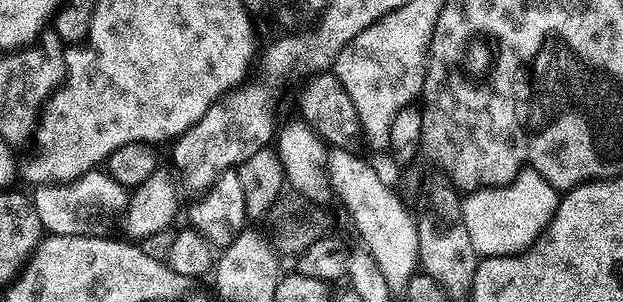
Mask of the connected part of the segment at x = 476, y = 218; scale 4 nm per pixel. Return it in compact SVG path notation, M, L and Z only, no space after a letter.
M530 170L519 173L513 182L503 184L499 188L480 188L463 200L463 217L465 226L469 229L469 239L473 242L473 250L479 252L480 257L488 256L517 256L527 251L535 243L540 234L547 229L547 223L555 216L559 209L561 196L555 187L541 174Z

